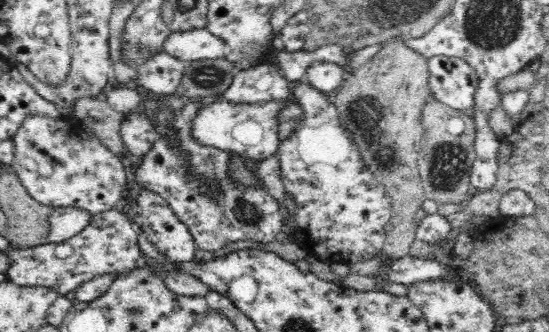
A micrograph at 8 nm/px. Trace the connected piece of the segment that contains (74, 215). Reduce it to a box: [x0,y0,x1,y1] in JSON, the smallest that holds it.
[47,207,91,243]

